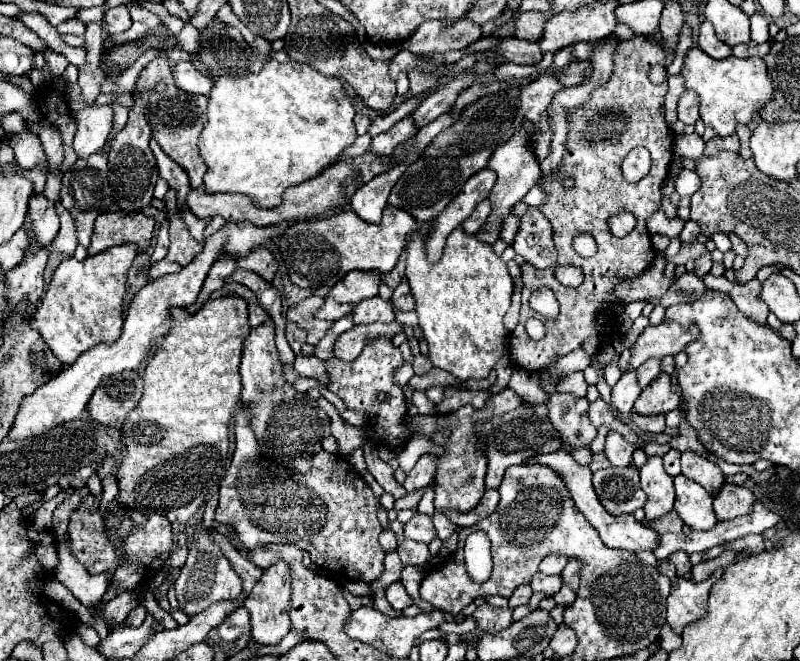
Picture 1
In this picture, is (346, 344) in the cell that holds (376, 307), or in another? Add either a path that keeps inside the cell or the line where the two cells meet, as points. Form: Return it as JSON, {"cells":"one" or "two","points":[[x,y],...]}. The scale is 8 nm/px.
{"cells":"two","points":[[354,325],[369,324],[377,321],[388,323],[393,322],[395,320]]}

